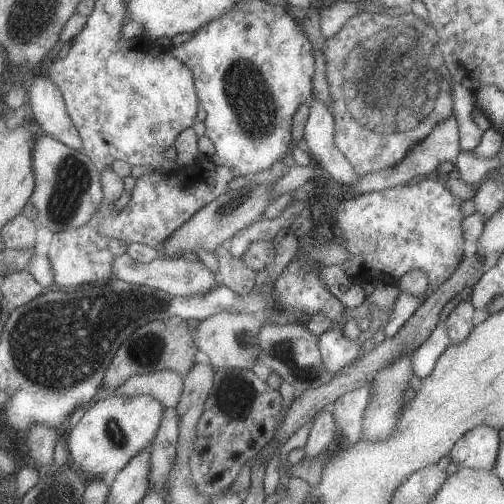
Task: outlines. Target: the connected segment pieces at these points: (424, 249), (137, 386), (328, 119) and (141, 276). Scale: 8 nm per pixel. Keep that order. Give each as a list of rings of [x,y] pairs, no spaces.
[[[436,176],[422,178],[416,184],[399,185],[382,191],[361,193],[344,198],[333,214],[338,230],[347,239],[343,247],[350,257],[341,268],[352,277],[352,281],[384,282],[396,285],[411,270],[425,270],[429,274],[430,286],[438,288],[455,274],[465,257],[465,236],[463,236],[463,200],[443,186]]]
[[[164,370],[137,375],[129,378],[123,386],[109,392],[106,386],[99,390],[99,398],[109,398],[117,394],[129,394],[129,396],[151,395],[158,398],[165,408],[178,408],[185,390],[185,376],[175,370]]]
[[[315,93],[306,104],[310,114],[304,126],[303,147],[319,169],[325,168],[324,174],[342,186],[351,186],[361,178],[361,174],[357,174],[351,161],[335,144],[336,120],[333,111]]]
[[[128,252],[117,256],[113,262],[113,274],[115,278],[127,281],[134,285],[141,285],[169,292],[173,296],[199,296],[199,294],[207,294],[209,290],[213,290],[217,285],[217,277],[215,278],[214,271],[216,267],[210,267],[203,261],[191,262],[187,258],[157,258],[150,263],[137,262]]]

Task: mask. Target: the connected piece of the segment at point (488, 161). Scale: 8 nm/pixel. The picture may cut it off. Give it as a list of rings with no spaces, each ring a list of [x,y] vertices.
[[[467,150],[461,151],[455,163],[462,181],[475,188],[476,191],[480,187],[478,184],[481,184],[481,180],[486,179],[489,172],[502,170],[499,156],[495,156],[495,158],[483,158],[483,156],[477,156],[475,152],[467,152]]]

